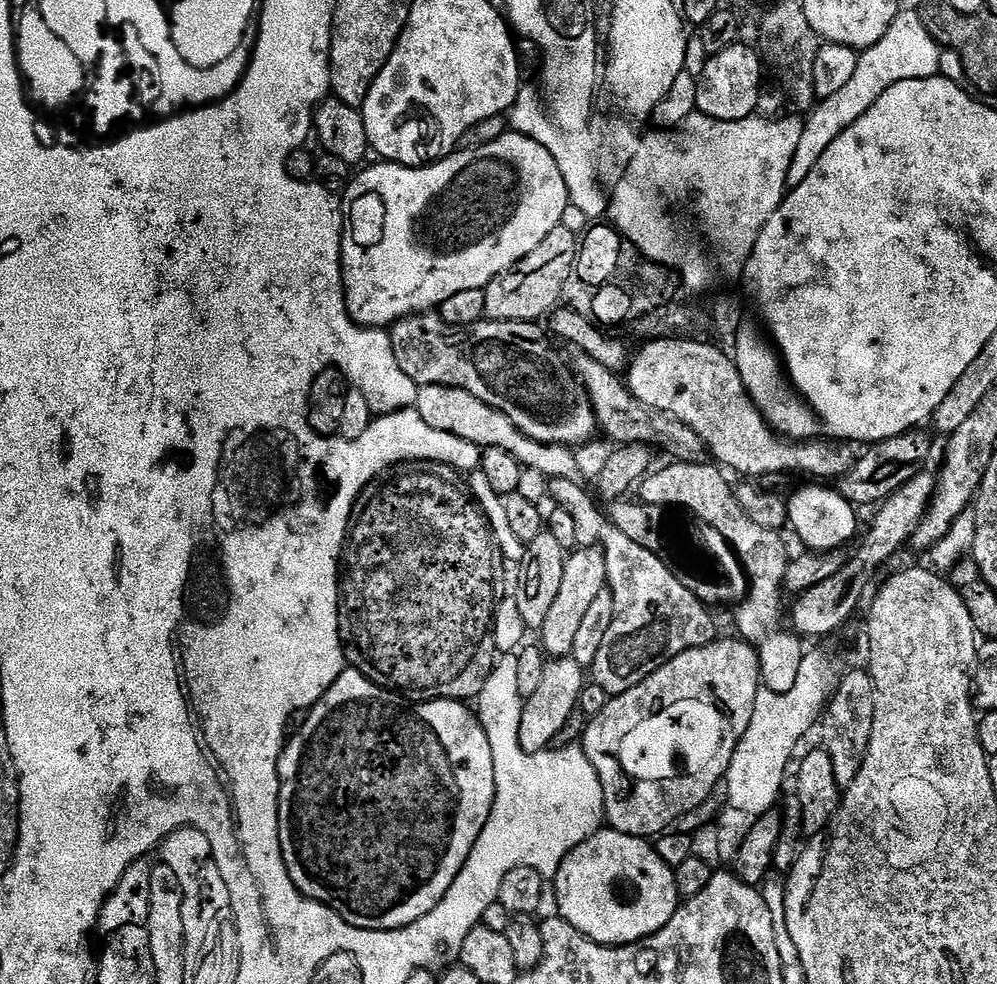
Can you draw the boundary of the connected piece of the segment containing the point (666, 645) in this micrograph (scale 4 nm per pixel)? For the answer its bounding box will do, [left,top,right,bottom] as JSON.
[548,478,718,697]

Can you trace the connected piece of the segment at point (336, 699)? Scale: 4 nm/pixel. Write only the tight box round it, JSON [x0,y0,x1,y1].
[280,667,496,932]

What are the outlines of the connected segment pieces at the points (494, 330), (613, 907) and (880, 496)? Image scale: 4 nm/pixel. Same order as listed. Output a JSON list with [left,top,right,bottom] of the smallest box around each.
[[390,314,598,446],[554,830,682,946],[836,428,932,508]]

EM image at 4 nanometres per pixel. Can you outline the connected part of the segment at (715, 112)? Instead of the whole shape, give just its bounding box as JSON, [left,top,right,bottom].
[696,42,762,120]

